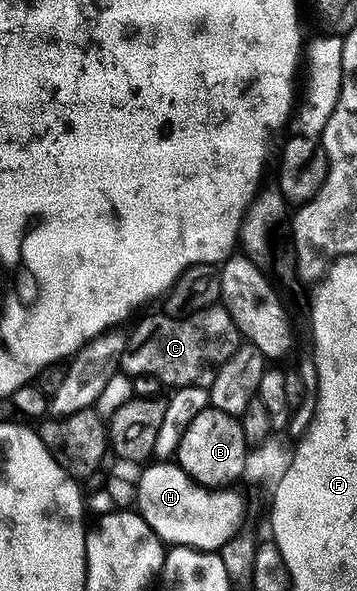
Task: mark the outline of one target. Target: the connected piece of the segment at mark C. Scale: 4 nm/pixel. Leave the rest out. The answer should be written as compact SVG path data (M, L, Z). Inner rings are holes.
M223 305L203 307L192 315L148 315L127 336L125 349L118 356L119 370L131 377L150 374L165 388L211 388L220 366L240 348L242 336Z

